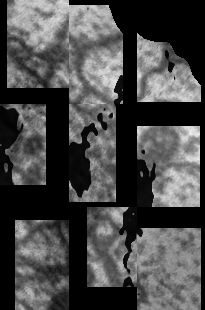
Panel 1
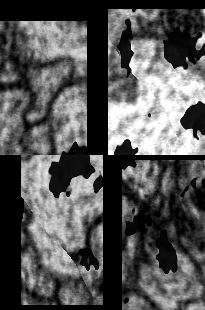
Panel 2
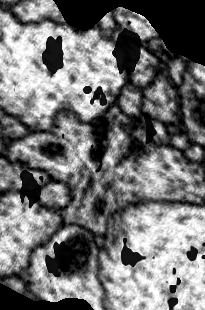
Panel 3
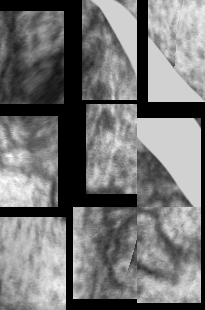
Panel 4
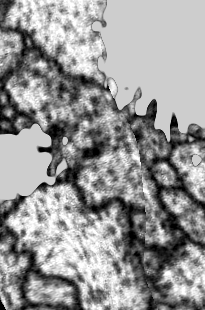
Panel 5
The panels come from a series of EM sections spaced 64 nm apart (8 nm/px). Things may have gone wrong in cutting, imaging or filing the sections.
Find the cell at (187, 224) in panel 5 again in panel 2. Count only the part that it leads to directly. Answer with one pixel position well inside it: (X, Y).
(46, 81)

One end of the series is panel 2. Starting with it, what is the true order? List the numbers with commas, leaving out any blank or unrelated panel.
2, 4, 1, 3, 5

